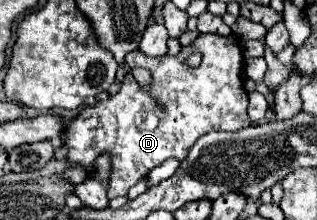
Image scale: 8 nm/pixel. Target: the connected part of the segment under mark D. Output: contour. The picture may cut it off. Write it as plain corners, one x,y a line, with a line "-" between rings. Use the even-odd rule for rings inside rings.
198,35
198,39
192,45
182,47
176,57
154,59
140,51
134,51
134,53
126,55
126,63
128,63
128,67
150,69
152,83
140,85
132,73
126,73
120,91
104,101
96,101
96,105
82,109
82,113
72,123
66,125
64,137
62,137
64,147
68,147
68,155
66,155
68,165
70,167
80,165
86,171
86,175
92,175
94,161
96,161
96,157
100,157
100,153
108,153
112,157
110,159
112,173
108,179
108,199
114,199
118,195
128,195
130,187
134,187
140,179
144,179
154,167
162,165
166,159
174,157
174,159
182,161
200,135
204,135
208,131
238,131
238,129
244,129
250,125
250,117
246,111
248,93
244,89
244,77
242,77
244,57
242,57
240,41
236,37
232,37
232,35
228,35
228,37
-
190,53
202,55
202,63
198,67
186,65
186,59

